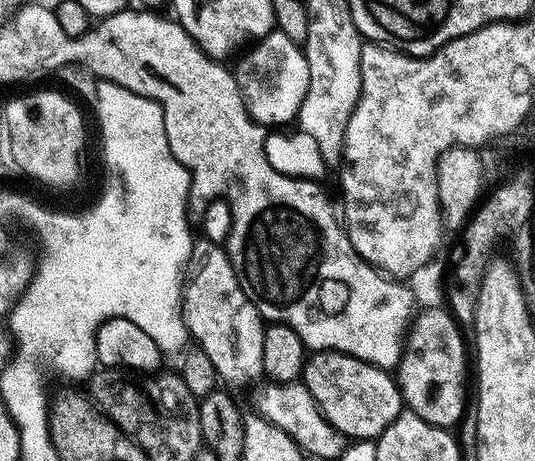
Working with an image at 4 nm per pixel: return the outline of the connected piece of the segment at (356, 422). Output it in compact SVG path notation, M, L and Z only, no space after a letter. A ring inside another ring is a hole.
M318 351L309 354L304 360L302 383L313 395L326 421L352 441L379 439L381 433L400 416L402 410L400 389L396 386L395 378L385 368L375 367L372 363L362 361L358 357L350 357L341 351Z

